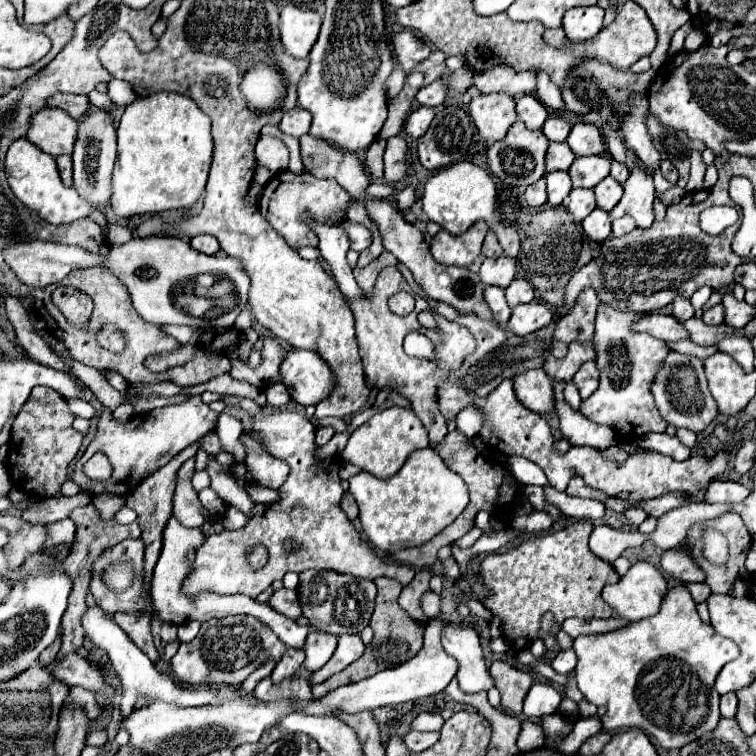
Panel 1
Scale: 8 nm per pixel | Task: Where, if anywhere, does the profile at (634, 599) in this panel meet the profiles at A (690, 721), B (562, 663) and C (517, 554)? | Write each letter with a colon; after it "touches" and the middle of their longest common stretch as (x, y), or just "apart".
A: touches (651, 614)
B: apart
C: touches (605, 600)

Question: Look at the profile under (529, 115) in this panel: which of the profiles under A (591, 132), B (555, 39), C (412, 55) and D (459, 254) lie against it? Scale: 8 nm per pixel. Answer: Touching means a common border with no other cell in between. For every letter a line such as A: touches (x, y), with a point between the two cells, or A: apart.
A: apart
B: apart
C: apart
D: apart

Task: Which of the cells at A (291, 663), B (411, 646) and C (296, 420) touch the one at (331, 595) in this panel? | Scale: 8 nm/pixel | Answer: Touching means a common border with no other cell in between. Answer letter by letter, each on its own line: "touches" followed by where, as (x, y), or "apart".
A: apart
B: touches (374, 603)
C: touches (338, 572)

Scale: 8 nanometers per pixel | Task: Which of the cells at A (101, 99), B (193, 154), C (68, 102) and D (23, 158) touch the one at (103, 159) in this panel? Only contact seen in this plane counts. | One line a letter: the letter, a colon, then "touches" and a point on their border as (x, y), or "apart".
A: touches (100, 108)
B: touches (110, 187)
C: touches (87, 113)
D: touches (83, 199)

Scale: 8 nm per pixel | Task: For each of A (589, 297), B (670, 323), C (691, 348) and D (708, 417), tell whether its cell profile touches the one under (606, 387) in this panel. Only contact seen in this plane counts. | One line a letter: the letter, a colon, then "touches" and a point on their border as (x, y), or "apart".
A: touches (594, 322)
B: touches (646, 332)
C: touches (669, 347)
D: touches (653, 394)

